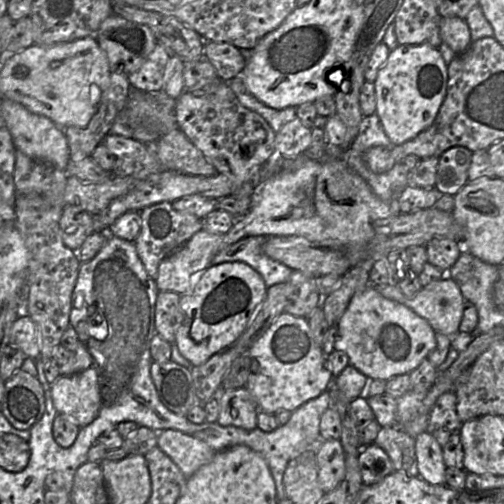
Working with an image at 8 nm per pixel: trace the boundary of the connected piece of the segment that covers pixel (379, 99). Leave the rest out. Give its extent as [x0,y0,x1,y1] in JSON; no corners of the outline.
[374,44,447,146]

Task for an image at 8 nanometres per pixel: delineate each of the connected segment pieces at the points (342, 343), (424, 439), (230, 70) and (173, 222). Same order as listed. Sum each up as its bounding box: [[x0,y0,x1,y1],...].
[[334,284,436,380],[415,432,447,485],[204,41,246,82],[133,201,202,279]]

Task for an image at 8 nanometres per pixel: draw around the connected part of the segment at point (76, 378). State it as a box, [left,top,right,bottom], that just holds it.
[50,365,101,428]

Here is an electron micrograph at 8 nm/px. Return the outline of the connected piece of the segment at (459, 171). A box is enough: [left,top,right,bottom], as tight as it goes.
[434,146,473,196]

